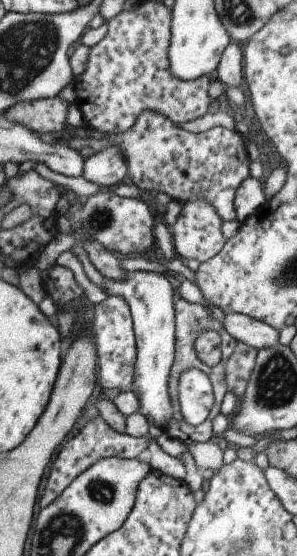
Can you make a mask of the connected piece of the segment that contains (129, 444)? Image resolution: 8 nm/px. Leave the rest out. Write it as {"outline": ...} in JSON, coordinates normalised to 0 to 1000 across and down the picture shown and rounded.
{"outline":[[[327,743],[323,752],[290,761],[253,784],[232,788],[232,793],[219,793],[219,800],[209,800],[205,808],[195,808],[178,836],[168,836],[148,888],[135,894],[138,915],[172,908],[232,876],[232,871],[242,871],[259,858],[330,829],[370,822],[481,824],[502,817],[508,800],[529,800],[529,788],[515,786],[508,779],[458,788],[397,777],[347,754],[347,748],[333,748]]]}

